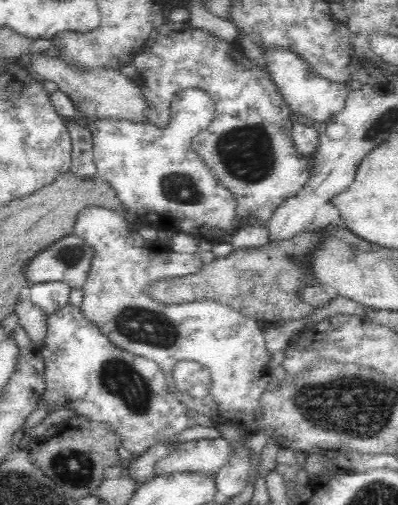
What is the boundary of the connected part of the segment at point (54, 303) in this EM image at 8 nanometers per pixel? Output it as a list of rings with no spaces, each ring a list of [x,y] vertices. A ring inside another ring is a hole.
[[[34,282],[30,290],[30,300],[48,314],[64,308],[69,303],[72,288],[65,282]]]

